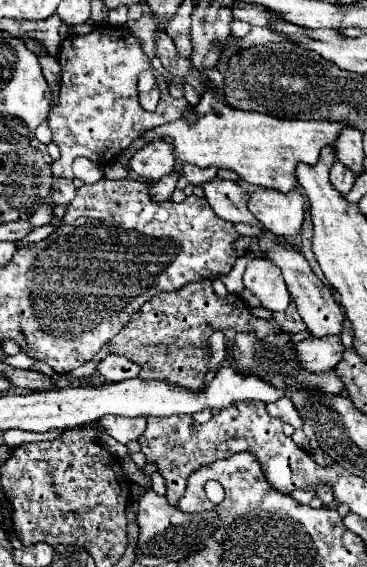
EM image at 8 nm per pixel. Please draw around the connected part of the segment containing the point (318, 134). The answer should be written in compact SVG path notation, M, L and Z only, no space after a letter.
M211 91L201 95L197 111L197 123L189 125L183 117L165 123L157 129L143 133L145 141L157 137L171 137L175 141L175 157L181 163L193 163L197 167L215 165L219 169L235 171L243 181L289 193L299 185L295 169L299 163L315 165L323 147L335 149L335 141L343 129L351 127L341 121L301 121L301 119L279 119L263 113L231 109L215 99Z

